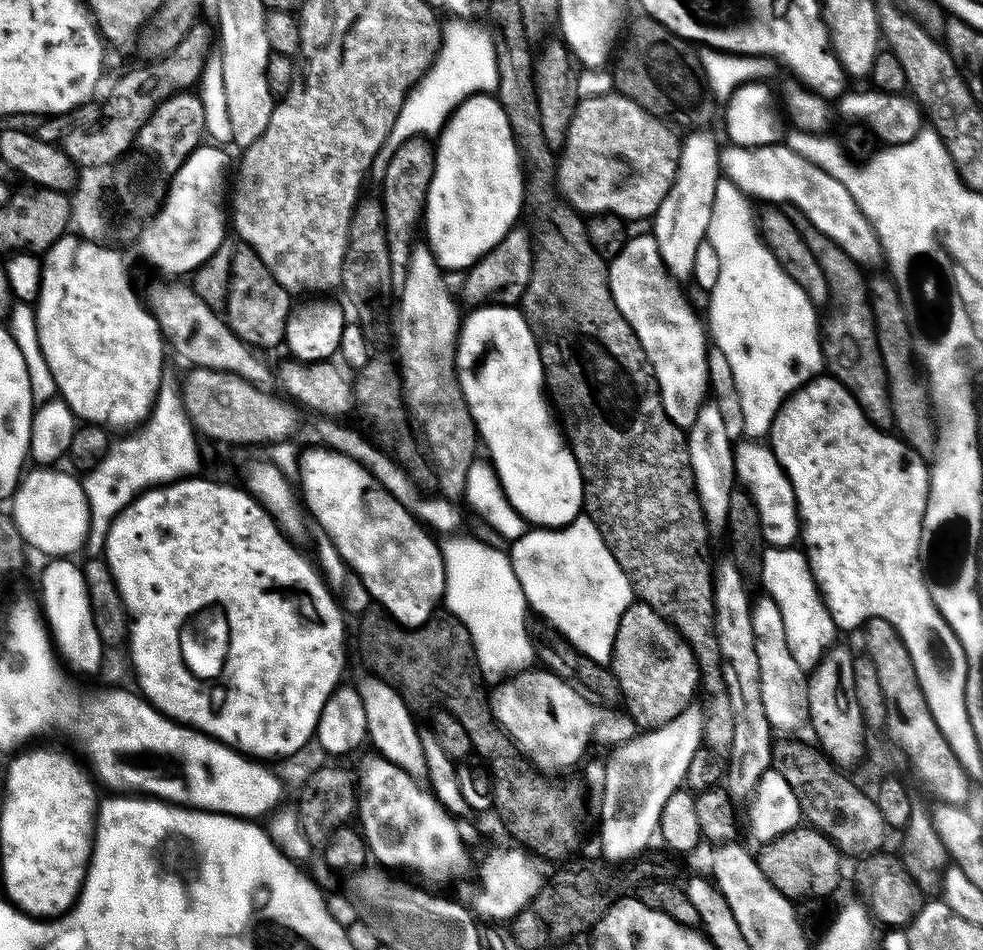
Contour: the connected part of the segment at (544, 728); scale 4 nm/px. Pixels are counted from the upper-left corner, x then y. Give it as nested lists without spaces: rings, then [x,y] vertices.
[[[529,670],[505,679],[497,687],[501,688],[491,693],[492,713],[496,715],[496,723],[504,727],[525,756],[530,758],[532,740],[536,740],[536,754],[530,759],[533,764],[540,760],[535,766],[537,769],[548,764],[548,760],[544,760],[548,752],[552,752],[560,764],[567,764],[570,770],[575,769],[579,760],[580,764],[588,756],[588,743],[596,732],[596,708],[575,683],[547,670],[536,671]]]

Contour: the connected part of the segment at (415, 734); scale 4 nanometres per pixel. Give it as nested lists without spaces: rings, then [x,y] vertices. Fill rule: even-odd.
[[[368,678],[364,685],[359,685],[358,691],[366,706],[368,740],[380,751],[377,753],[383,759],[394,762],[394,766],[406,770],[411,776],[427,777],[428,766],[426,754],[423,752],[423,735],[421,730],[416,729],[417,717],[400,692],[375,678]]]

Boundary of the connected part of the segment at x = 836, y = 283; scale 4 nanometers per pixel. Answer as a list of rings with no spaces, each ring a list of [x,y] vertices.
[[[821,239],[819,243],[820,246],[815,249],[817,260],[821,263],[826,278],[829,279],[832,294],[828,312],[832,313],[826,316],[822,324],[824,362],[827,371],[852,391],[873,424],[891,425],[893,418],[888,393],[888,375],[878,346],[872,299],[868,296],[868,280],[860,273],[863,272],[861,265],[850,259],[833,240]]]

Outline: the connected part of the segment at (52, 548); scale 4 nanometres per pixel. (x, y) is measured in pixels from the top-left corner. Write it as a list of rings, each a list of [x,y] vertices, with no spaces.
[[[40,466],[35,470],[37,472],[29,471],[21,479],[10,504],[10,515],[25,545],[29,549],[37,548],[47,558],[72,558],[75,552],[83,553],[92,528],[91,506],[83,483],[64,472],[55,472],[57,469],[52,466]]]

